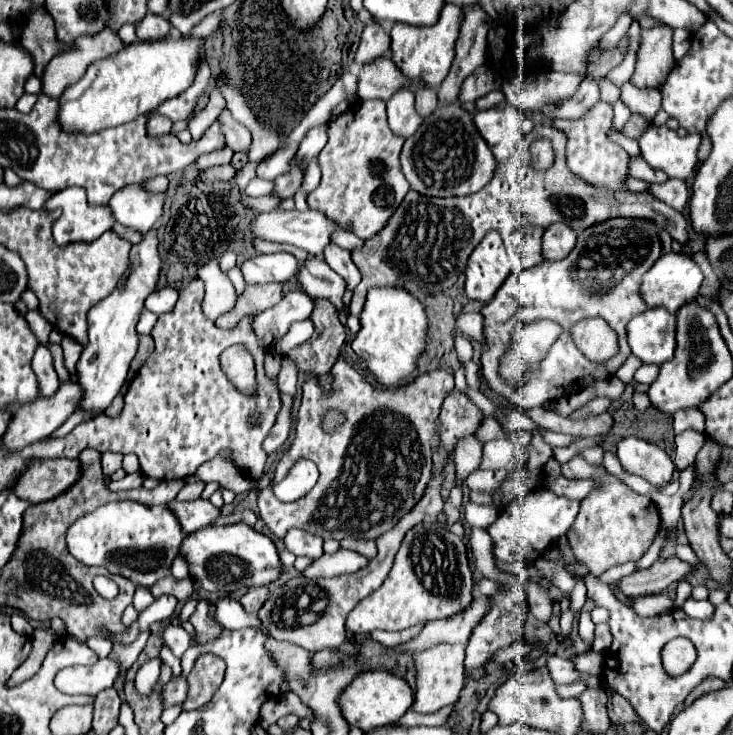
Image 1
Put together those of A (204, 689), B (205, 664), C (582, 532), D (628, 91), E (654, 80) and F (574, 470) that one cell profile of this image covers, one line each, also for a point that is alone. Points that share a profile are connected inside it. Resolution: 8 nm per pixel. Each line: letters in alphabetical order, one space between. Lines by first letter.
A B
C F
D
E

